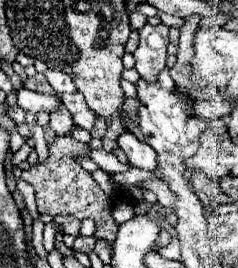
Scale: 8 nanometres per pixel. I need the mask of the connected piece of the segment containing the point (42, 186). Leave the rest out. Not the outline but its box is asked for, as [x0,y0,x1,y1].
[21,136,117,244]

